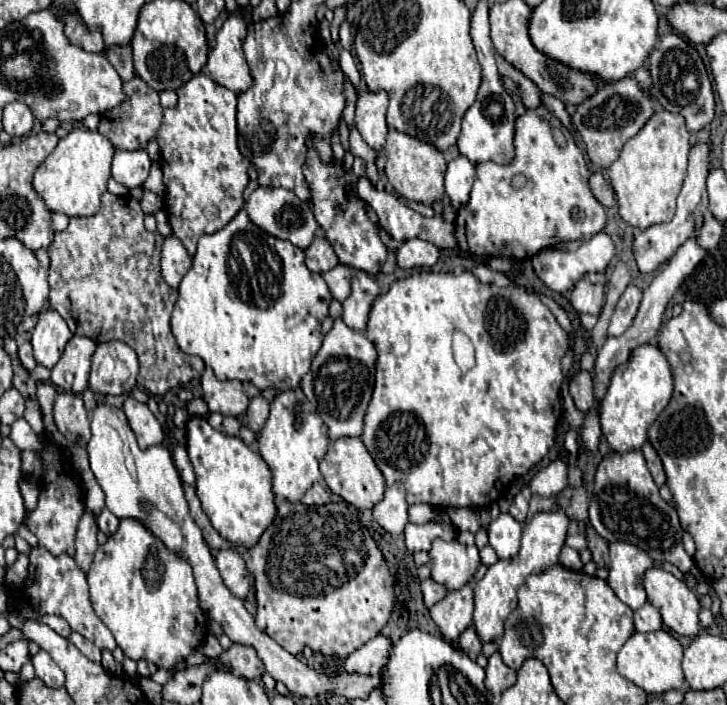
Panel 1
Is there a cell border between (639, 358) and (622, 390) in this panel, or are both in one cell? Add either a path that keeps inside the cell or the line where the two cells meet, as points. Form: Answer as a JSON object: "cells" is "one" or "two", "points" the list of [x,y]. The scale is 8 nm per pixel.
{"cells":"one","points":[[628,390]]}

